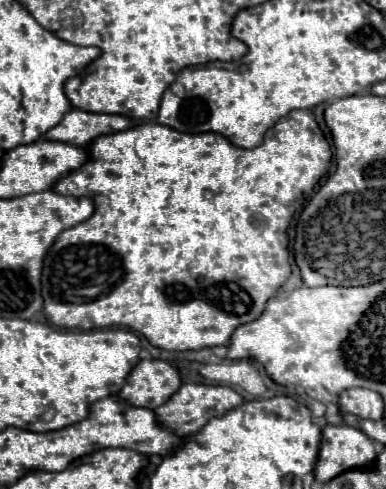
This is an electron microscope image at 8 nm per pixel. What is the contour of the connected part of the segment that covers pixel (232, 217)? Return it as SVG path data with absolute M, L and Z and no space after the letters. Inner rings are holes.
M293 110L291 114L283 116L273 128L267 130L265 142L253 150L235 148L221 134L213 134L213 132L183 134L163 124L149 124L149 122L131 126L123 132L97 136L97 146L95 146L95 140L89 144L87 162L81 168L73 170L71 174L63 176L53 186L57 194L91 198L95 204L95 212L89 220L69 230L63 230L57 236L55 244L49 248L43 264L43 276L41 276L43 312L47 314L49 322L59 328L93 330L93 328L107 328L107 326L127 326L143 334L153 346L163 350L199 350L209 346L227 346L233 330L245 322L255 320L263 312L265 302L271 296L275 296L281 284L289 278L291 266L289 266L285 230L289 226L291 216L307 202L317 182L329 170L329 164L331 164L331 148L325 136L321 134L311 110Z

